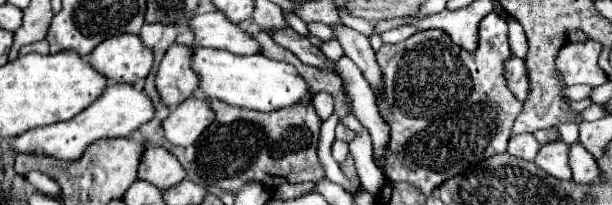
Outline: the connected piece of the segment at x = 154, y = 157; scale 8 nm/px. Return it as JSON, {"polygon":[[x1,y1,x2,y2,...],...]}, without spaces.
{"polygon":[[147,145,141,155,137,177,159,189,167,189,185,179,185,169,165,147]]}

